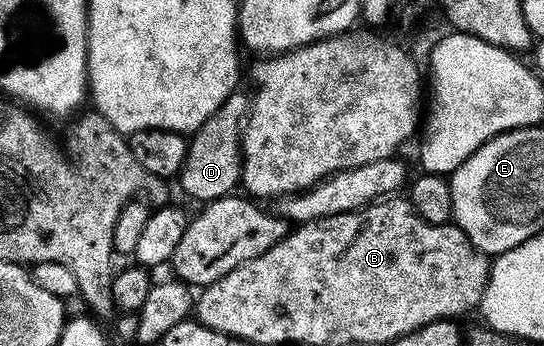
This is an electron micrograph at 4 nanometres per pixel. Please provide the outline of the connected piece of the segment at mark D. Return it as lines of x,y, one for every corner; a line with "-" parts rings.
236,91
204,123
200,128
195,129
189,138
186,147
186,158
182,164
182,169
176,178
177,184
182,184
182,189
197,203
209,203
221,197
231,196
239,188
242,180
242,127
246,119
246,114
250,107
250,97

